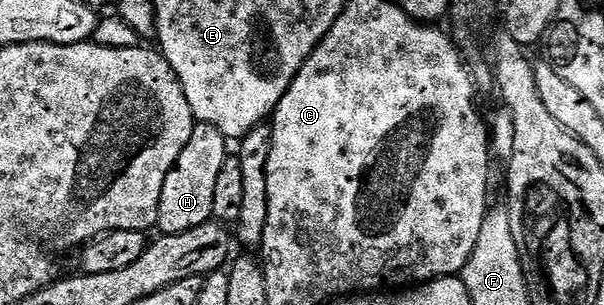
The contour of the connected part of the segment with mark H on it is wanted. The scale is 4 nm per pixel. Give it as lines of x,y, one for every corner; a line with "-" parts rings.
197,123
191,133
191,141
187,141
187,149
179,153
179,161
167,173
167,181
163,181
163,193
159,197
159,213
156,230
161,235
178,235
187,233
199,225
213,219
212,201
214,200
215,181
227,158
227,140
215,125

